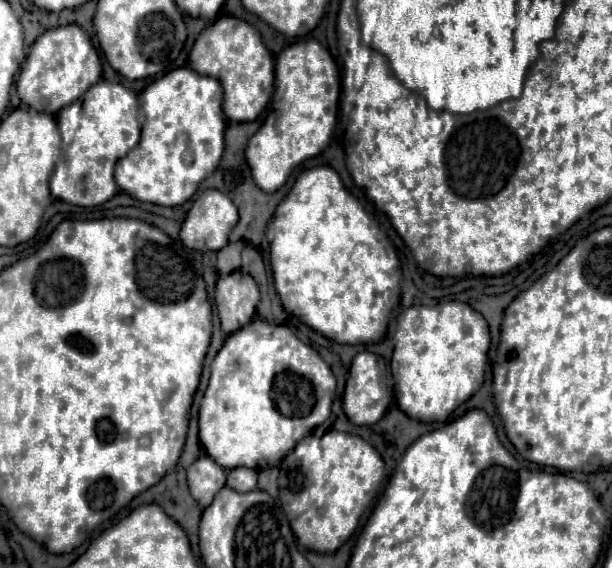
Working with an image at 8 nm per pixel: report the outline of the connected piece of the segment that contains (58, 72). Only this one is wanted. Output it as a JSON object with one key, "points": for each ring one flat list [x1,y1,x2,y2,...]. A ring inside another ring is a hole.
{"points":[[78,25,54,27,44,31,30,47,26,65,22,67,16,81,16,91,26,105,34,107,40,113,56,115,62,107,80,99,88,91,88,87,98,83,100,73,102,65,98,51,92,47,88,33]]}

